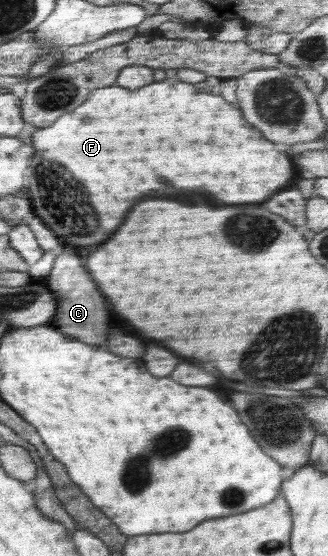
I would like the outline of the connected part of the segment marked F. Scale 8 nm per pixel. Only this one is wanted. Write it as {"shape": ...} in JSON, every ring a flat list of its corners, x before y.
{"shape":[[162,76,160,78,156,77,156,81,134,89,134,91,114,83,112,86,94,90,78,109,74,109,74,111,70,111,66,115,61,115,52,125,33,130,30,144,34,146,34,153,30,156,27,170,25,171,26,191,33,213,42,218,42,221,59,237,62,243,88,247,88,245,96,245,96,243,106,241,116,231,116,227,122,225,126,213,132,209,132,205,136,205,136,199,140,201,142,197,176,195,176,193,182,191,182,197,176,197,176,200,184,205,204,204,213,207,224,207,223,203,228,203,228,205,260,203,260,201,266,201,268,197,276,195,296,174,295,169,292,167,292,160,290,161,290,155,287,152,280,153,280,151,276,151,276,145,270,143,268,139,264,139,262,133,258,129,254,129,252,125,244,123,240,127,241,110,236,109,234,105,230,105,228,101,224,101,220,95,214,95,214,93,216,93,215,90,212,93,198,93,194,88,194,84,181,82,177,79,163,78]]}

